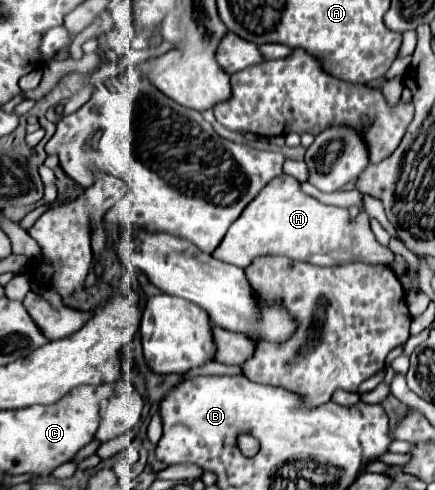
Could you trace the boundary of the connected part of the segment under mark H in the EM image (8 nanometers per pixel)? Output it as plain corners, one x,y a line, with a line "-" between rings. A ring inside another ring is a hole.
289,174
275,176
257,194
257,198
229,226
213,256
245,268
259,254
287,254
289,258
301,258
319,266
337,266
347,262
393,264
393,252
375,240
367,212
359,212
351,218
347,208
329,206
305,194
299,180

